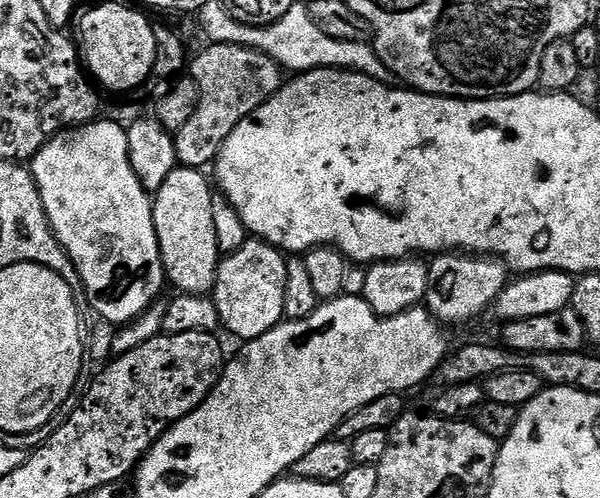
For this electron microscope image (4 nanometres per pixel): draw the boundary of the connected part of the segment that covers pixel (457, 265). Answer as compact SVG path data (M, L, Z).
M439 254L428 263L429 290L425 307L440 324L471 324L478 316L490 313L499 300L499 296L505 291L509 283L509 269L502 258L494 256L480 256L478 254Z

